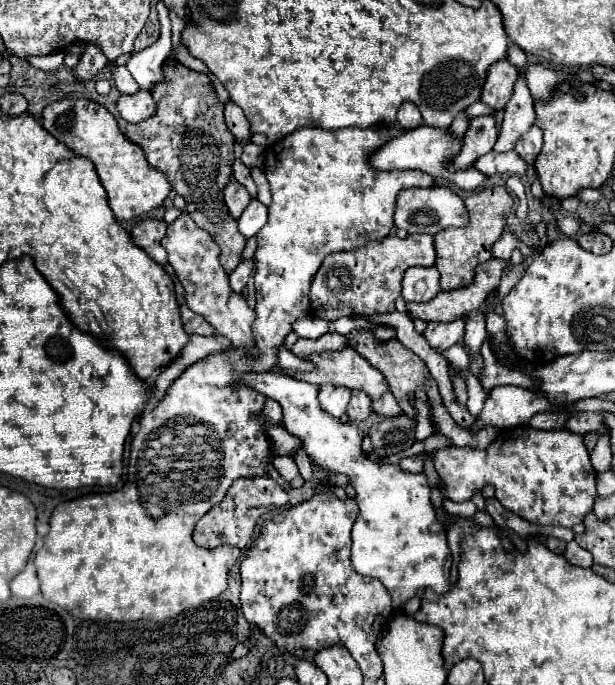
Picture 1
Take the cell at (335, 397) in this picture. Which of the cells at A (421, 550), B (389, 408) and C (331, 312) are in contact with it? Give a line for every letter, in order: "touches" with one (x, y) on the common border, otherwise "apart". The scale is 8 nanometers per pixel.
A: touches (323, 408)
B: apart
C: apart

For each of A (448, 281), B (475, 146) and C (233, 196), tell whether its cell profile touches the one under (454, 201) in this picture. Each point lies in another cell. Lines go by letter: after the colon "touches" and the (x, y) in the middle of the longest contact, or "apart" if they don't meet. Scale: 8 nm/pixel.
A: touches (457, 226)
B: apart
C: apart

